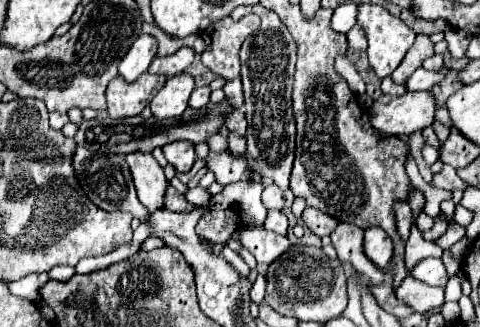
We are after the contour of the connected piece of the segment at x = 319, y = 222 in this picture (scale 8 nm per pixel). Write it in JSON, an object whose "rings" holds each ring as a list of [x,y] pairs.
{"rings":[[[306,207],[302,211],[302,221],[318,237],[330,235],[332,229],[338,225],[338,221],[334,221],[330,215],[326,215],[326,213],[322,213],[320,209],[314,209],[314,207]]]}

